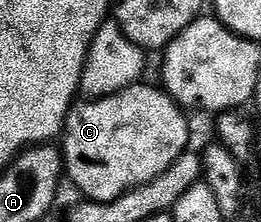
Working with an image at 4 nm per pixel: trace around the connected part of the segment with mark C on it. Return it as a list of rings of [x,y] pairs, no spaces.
[[[138,81],[114,95],[74,102],[63,132],[63,171],[68,182],[70,179],[85,194],[82,196],[86,200],[95,203],[115,201],[139,184],[155,181],[155,177],[162,175],[179,156],[186,154],[188,147],[185,146],[189,143],[186,112],[170,97],[168,91],[157,87],[148,87],[145,81]]]

